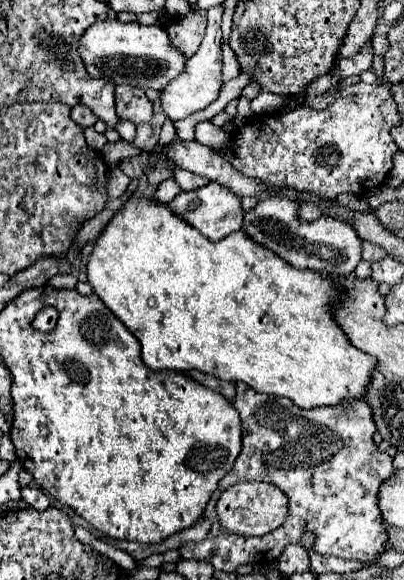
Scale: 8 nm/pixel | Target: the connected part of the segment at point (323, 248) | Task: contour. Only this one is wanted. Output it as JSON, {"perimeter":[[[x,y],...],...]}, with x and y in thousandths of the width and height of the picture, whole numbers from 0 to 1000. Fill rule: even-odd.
{"perimeter":[[[668,340],[644,347],[629,360],[609,364],[599,398],[639,422],[678,433],[733,464],[777,464],[812,474],[861,474],[896,447],[896,426],[881,398],[812,371],[777,381],[748,381],[738,353],[703,340]]]}

